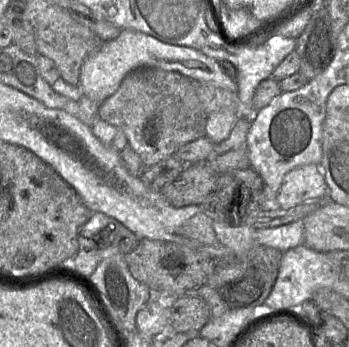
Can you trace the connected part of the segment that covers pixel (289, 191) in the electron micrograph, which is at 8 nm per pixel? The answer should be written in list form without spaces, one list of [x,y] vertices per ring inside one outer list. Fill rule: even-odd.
[[[314,164],[301,166],[284,177],[277,196],[278,208],[287,210],[326,195],[327,184],[321,169]]]

